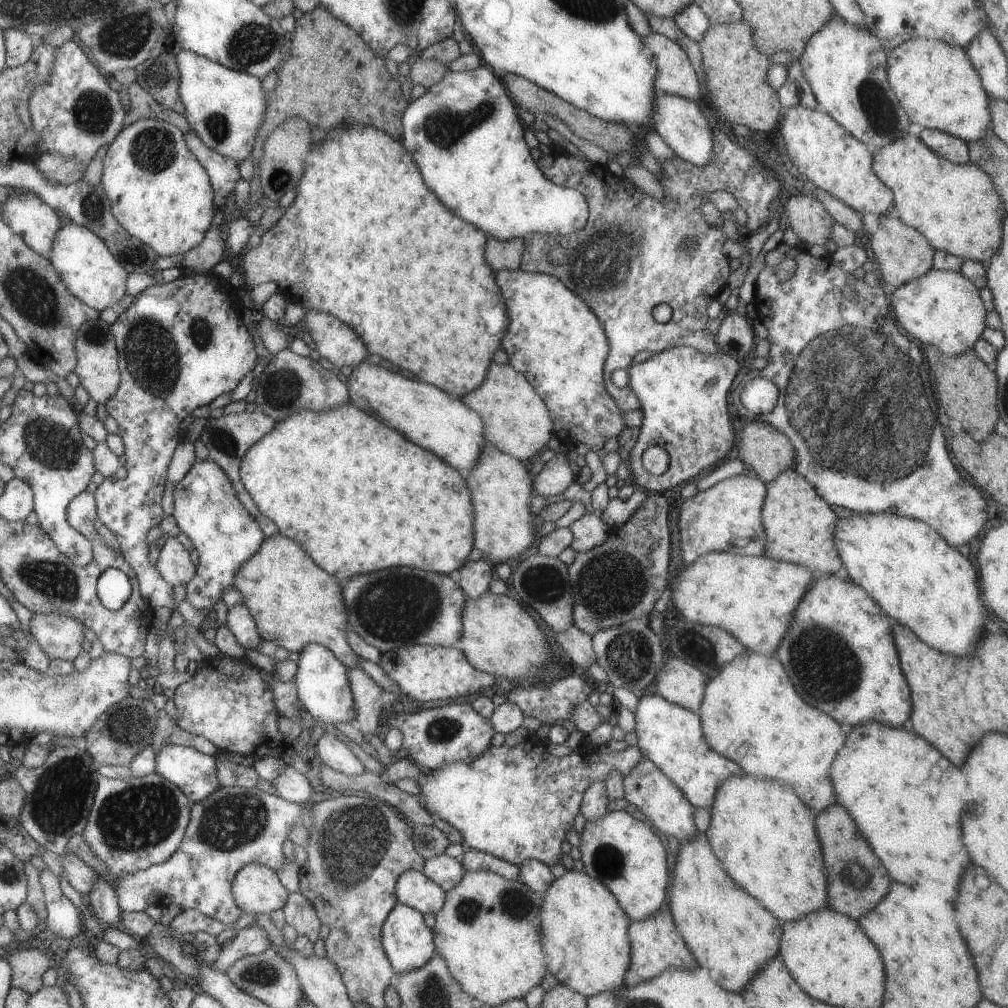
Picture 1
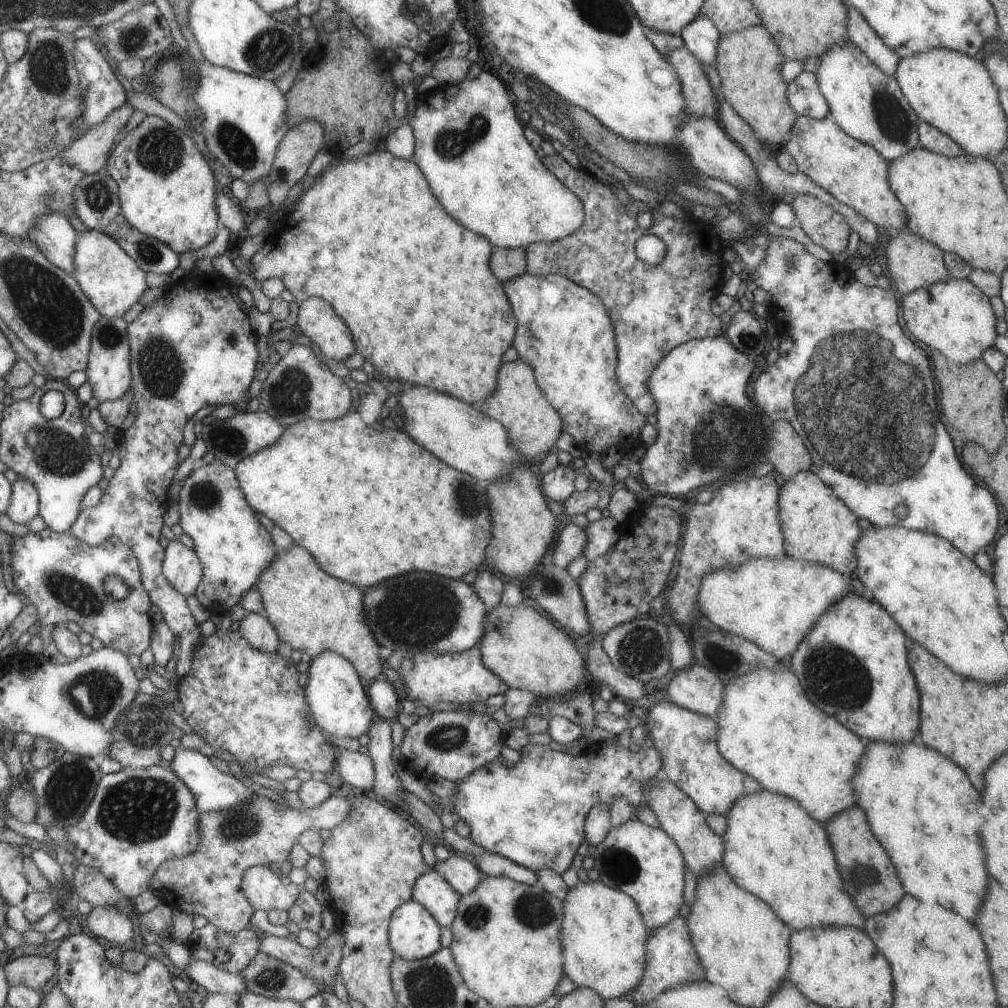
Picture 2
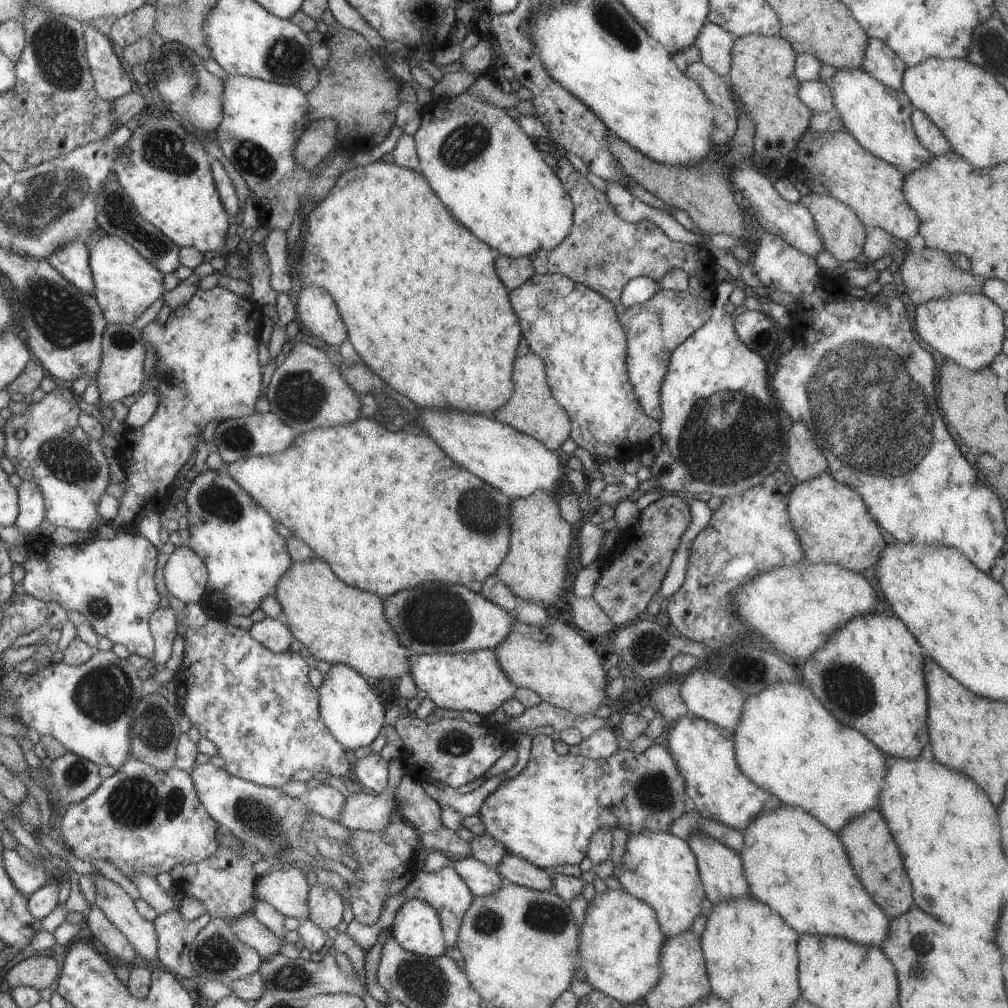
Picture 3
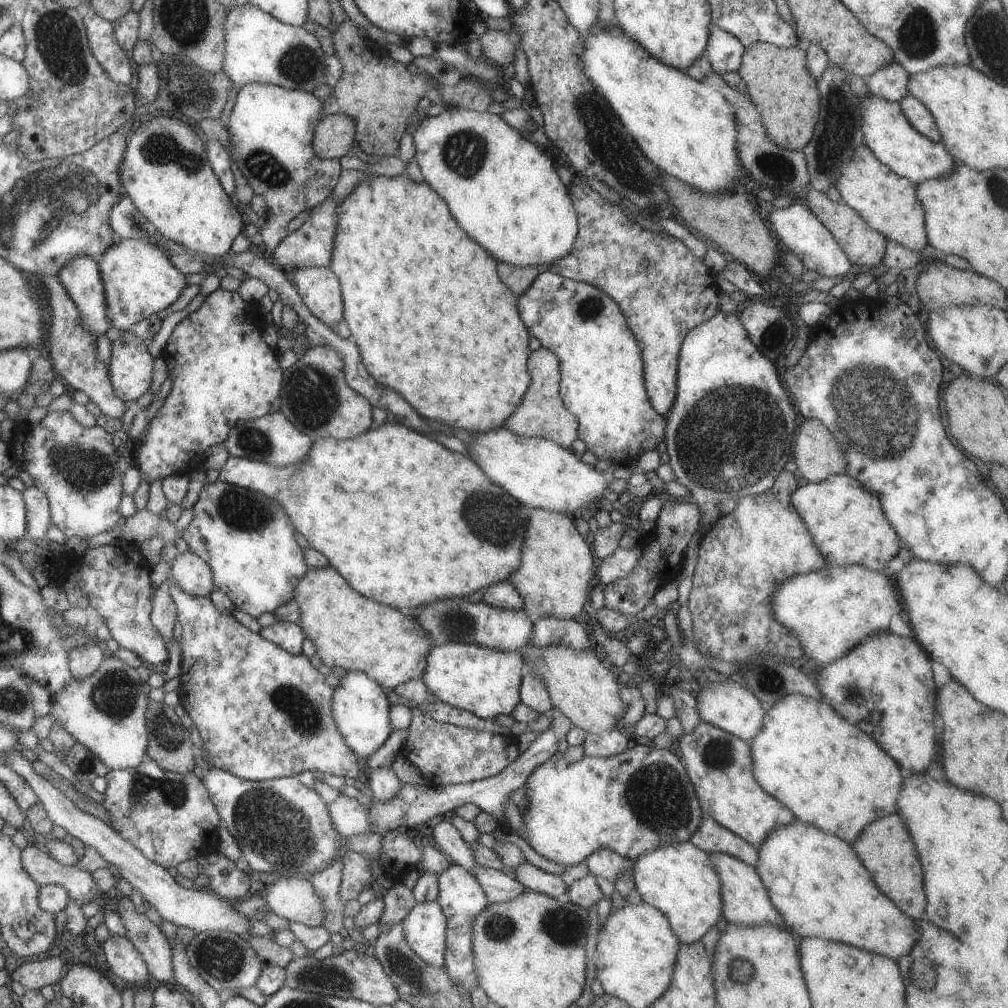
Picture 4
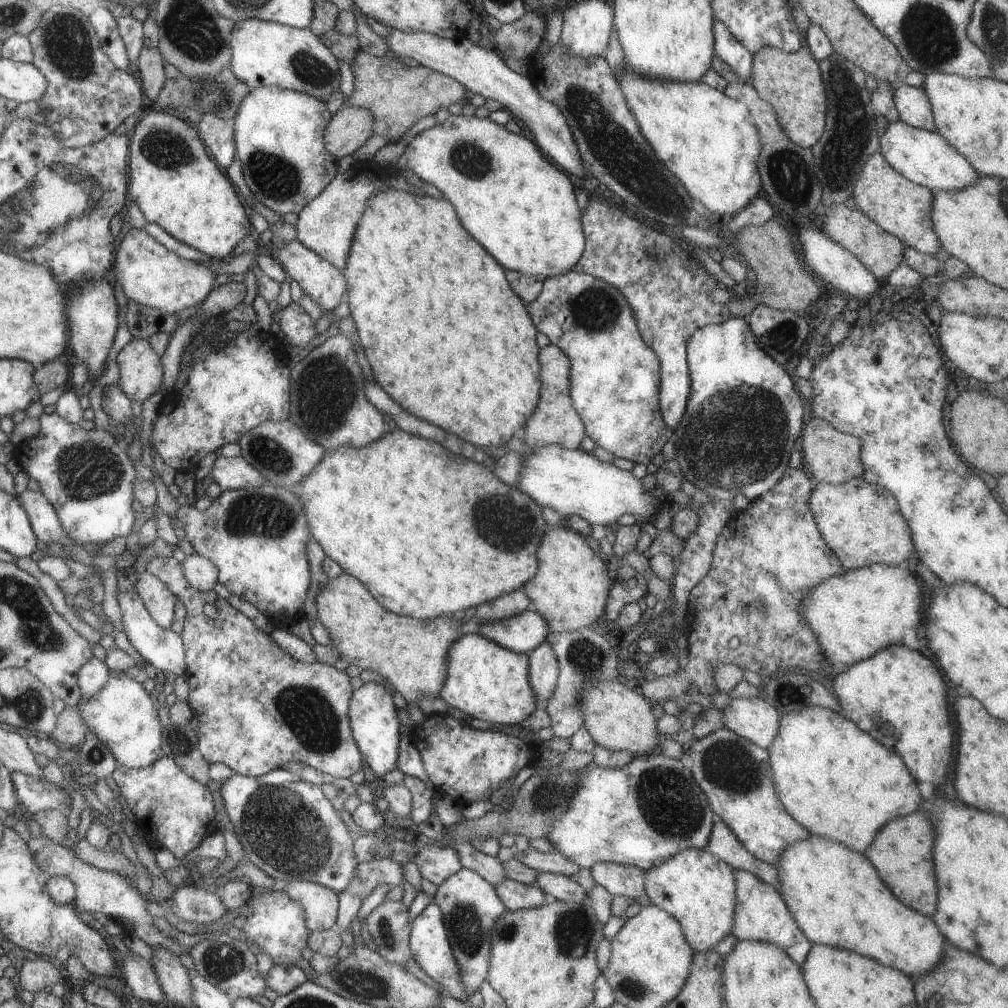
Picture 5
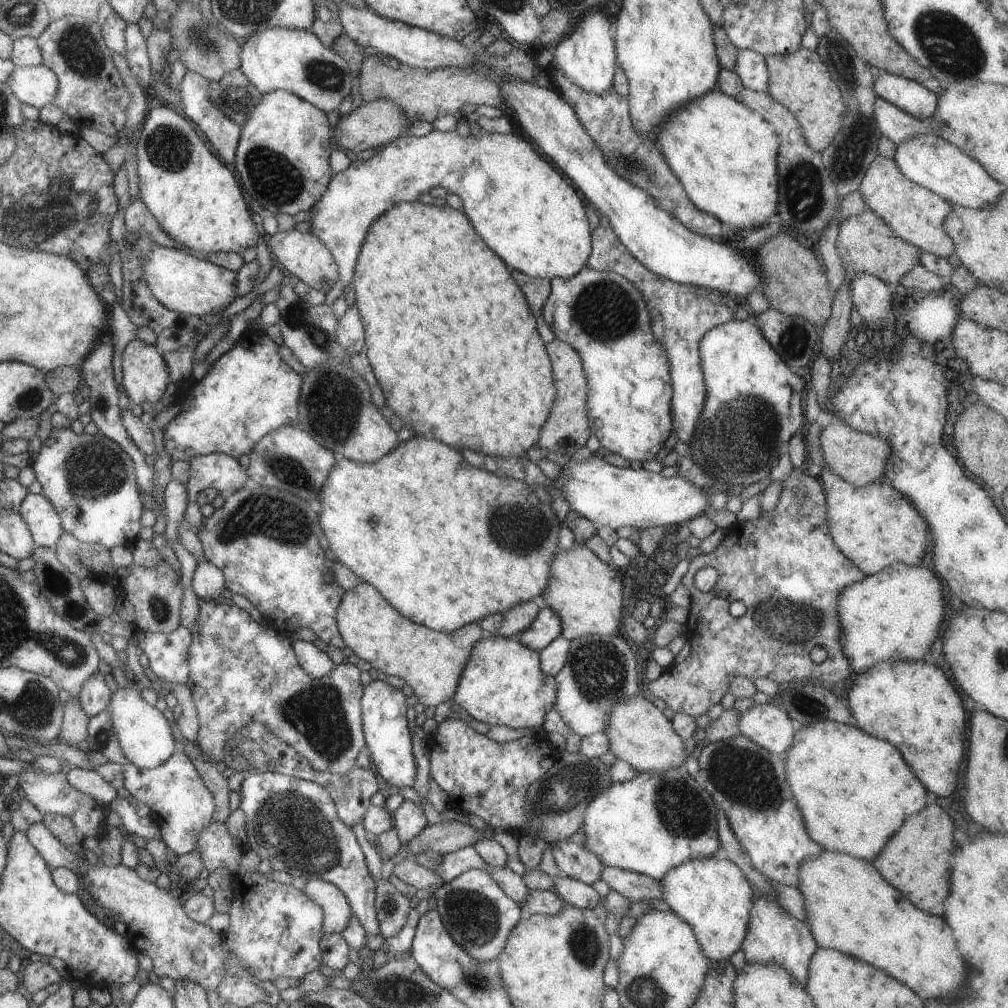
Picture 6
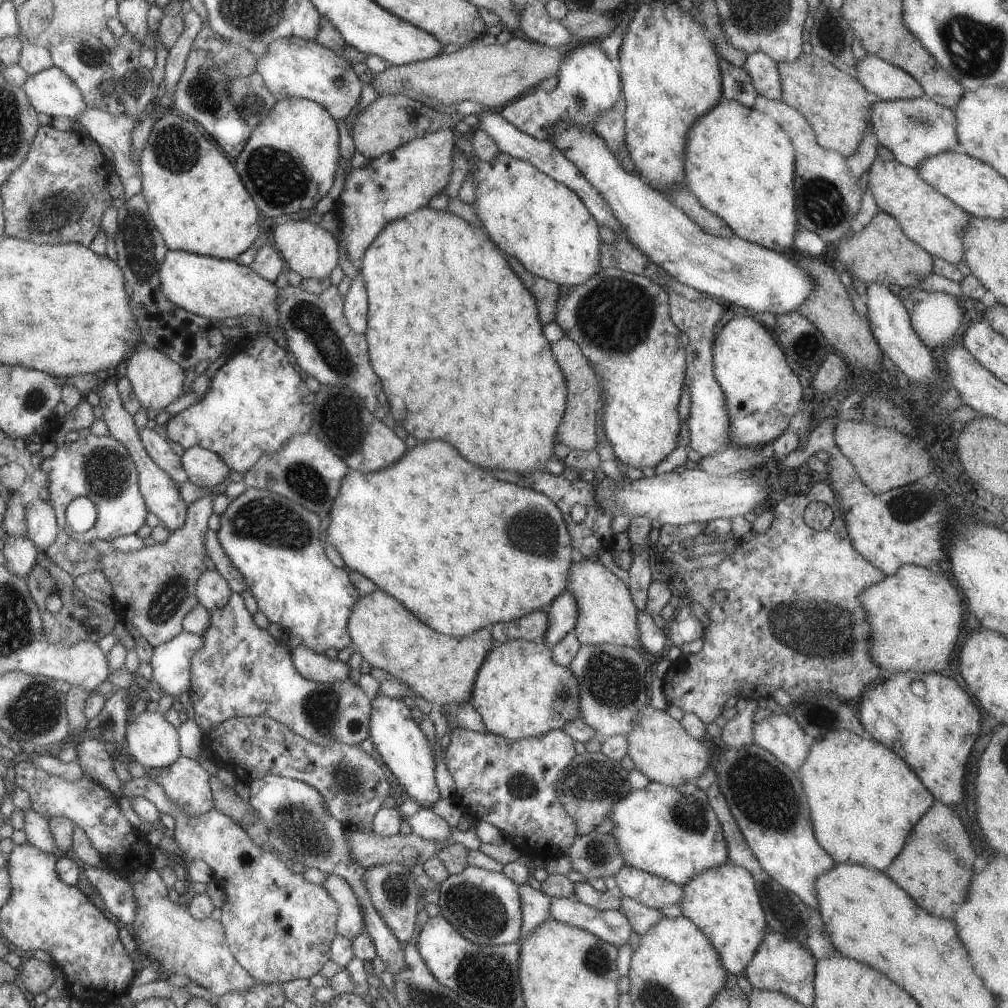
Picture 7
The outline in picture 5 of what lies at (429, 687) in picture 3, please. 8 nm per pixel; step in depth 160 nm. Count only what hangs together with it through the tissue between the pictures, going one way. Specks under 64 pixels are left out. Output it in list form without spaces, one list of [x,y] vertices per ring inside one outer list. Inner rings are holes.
[[[463,634],[446,652],[446,675],[438,696],[447,704],[485,722],[497,725],[521,725],[538,708],[527,678],[525,653],[507,650],[477,634]]]

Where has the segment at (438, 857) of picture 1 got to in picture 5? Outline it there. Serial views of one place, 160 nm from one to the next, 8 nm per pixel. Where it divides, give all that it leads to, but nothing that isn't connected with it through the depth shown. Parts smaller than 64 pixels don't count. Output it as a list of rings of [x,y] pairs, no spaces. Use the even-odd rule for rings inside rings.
[[[507,877],[501,879],[493,888],[508,911],[541,906],[549,899],[535,884],[526,885]]]

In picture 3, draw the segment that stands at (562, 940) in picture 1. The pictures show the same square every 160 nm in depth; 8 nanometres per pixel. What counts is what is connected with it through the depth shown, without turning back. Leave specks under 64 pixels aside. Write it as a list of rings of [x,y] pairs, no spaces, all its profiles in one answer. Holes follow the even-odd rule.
[[[607,888],[606,891],[595,893],[592,901],[586,904],[583,922],[578,928],[578,966],[585,974],[584,982],[592,989],[614,998],[623,1006],[641,1002],[643,995],[646,995],[659,980],[660,948],[664,940],[665,936],[659,928],[655,913],[646,902],[631,896],[623,889]]]

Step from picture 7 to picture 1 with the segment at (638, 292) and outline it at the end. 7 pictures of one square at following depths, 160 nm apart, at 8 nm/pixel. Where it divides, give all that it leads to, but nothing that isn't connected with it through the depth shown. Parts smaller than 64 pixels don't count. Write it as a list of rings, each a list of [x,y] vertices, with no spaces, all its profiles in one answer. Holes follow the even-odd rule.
[[[521,269],[495,271],[505,300],[509,326],[501,340],[509,364],[521,373],[547,407],[552,432],[564,448],[576,442],[593,452],[624,427],[623,414],[605,390],[603,365],[608,342],[601,323],[575,294],[553,275]]]

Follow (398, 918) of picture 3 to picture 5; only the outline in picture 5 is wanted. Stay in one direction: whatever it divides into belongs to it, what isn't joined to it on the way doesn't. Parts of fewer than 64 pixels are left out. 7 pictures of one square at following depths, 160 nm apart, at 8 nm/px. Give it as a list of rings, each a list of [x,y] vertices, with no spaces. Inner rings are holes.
[[[434,902],[429,903],[421,912],[410,920],[408,945],[412,959],[417,962],[421,970],[443,987],[443,995],[463,1001],[466,991],[458,979],[458,968],[452,952],[446,928],[442,919],[441,909]]]

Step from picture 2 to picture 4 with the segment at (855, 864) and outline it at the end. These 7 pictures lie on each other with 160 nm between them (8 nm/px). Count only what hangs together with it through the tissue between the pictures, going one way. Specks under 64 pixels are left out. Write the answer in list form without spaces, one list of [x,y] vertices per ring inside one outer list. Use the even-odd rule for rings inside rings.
[[[897,814],[883,816],[867,828],[851,842],[851,848],[855,850],[861,864],[865,864],[871,880],[889,900],[913,920],[923,919],[925,908],[925,896],[923,896],[923,884],[921,884],[921,866],[917,862],[915,846],[909,840],[909,834]]]

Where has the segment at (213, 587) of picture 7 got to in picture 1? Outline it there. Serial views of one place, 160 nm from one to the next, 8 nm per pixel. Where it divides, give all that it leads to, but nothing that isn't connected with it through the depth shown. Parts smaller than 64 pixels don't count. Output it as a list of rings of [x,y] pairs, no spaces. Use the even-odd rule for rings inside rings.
[[[168,536],[160,543],[159,549],[155,568],[167,584],[181,586],[193,578],[196,568],[191,563],[187,546]]]

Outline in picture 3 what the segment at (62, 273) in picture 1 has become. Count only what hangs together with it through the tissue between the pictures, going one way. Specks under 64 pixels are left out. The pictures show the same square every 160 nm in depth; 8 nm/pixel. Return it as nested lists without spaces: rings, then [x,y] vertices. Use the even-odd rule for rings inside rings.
[[[103,235],[93,244],[88,251],[88,265],[94,288],[92,295],[107,323],[131,325],[149,304],[165,292],[163,275],[119,237]]]

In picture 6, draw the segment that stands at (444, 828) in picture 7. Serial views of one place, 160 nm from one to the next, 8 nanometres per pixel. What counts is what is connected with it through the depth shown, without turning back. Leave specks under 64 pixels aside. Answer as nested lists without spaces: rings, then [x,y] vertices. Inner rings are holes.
[[[403,800],[392,813],[393,826],[401,846],[407,844],[411,838],[420,835],[428,826],[427,818],[418,804]]]

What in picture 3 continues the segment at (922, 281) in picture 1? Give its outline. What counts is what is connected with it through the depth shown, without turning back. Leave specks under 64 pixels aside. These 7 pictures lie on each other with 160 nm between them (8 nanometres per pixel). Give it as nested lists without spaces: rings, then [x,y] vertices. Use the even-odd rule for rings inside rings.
[[[959,293],[926,300],[914,306],[915,332],[945,359],[955,361],[968,371],[989,366],[990,360],[1001,352],[1005,339],[1002,310],[983,293]]]

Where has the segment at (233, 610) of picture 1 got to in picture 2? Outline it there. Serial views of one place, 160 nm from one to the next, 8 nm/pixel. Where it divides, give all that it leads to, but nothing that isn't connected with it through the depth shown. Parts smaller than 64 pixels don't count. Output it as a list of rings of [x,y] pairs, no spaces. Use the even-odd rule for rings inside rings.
[[[249,611],[238,622],[238,633],[251,647],[262,653],[275,653],[280,642],[276,630],[261,614]]]

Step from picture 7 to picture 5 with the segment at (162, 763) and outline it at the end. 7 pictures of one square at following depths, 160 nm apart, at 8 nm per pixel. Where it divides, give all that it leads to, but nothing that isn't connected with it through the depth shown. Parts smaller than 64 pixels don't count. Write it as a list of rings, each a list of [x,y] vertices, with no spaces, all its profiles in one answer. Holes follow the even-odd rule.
[[[124,671],[108,674],[106,683],[99,692],[86,699],[81,696],[77,706],[83,724],[106,744],[116,763],[138,769],[162,757],[160,747],[162,724],[157,718],[155,703],[149,699],[141,683],[127,676]]]

